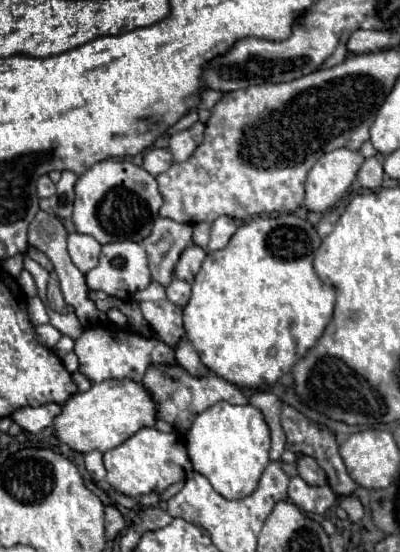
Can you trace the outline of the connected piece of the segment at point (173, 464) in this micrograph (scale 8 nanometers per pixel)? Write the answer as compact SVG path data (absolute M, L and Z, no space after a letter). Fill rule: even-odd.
M145 427L129 437L115 449L103 453L103 463L107 469L105 481L119 493L129 497L139 497L147 493L161 493L169 485L185 479L193 473L185 443L175 433L161 433L155 427Z

